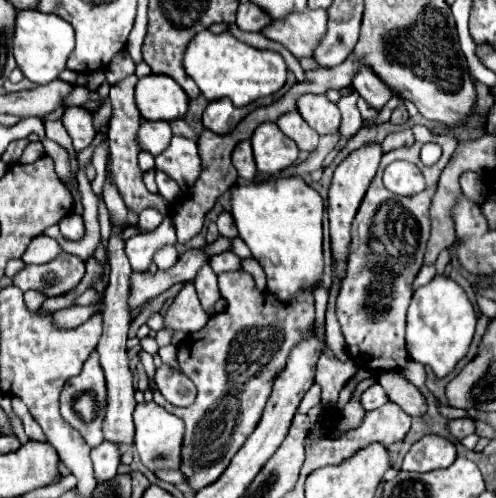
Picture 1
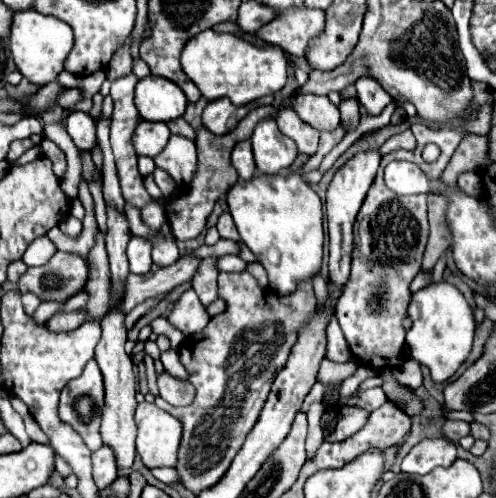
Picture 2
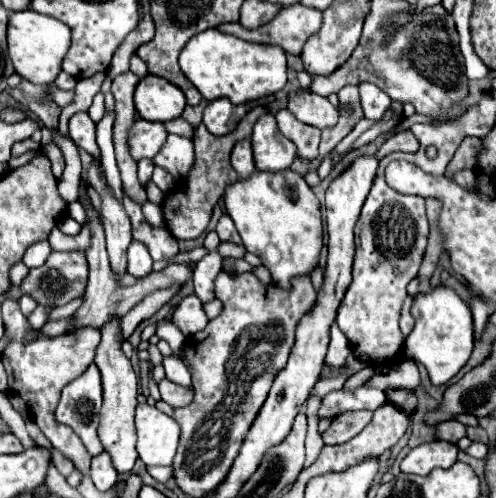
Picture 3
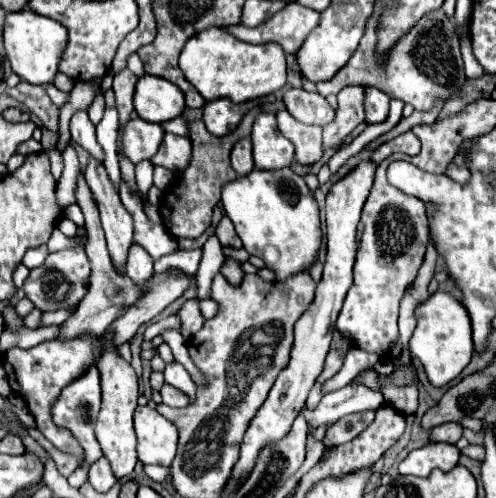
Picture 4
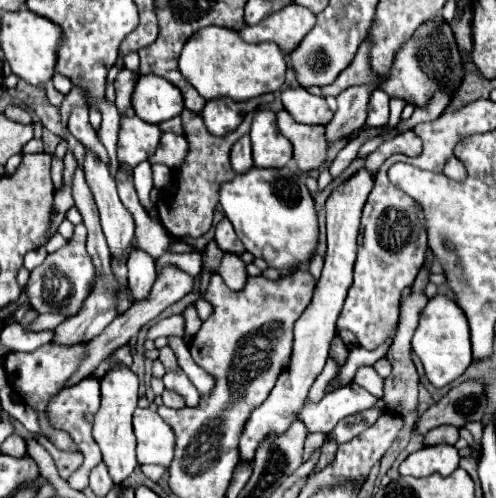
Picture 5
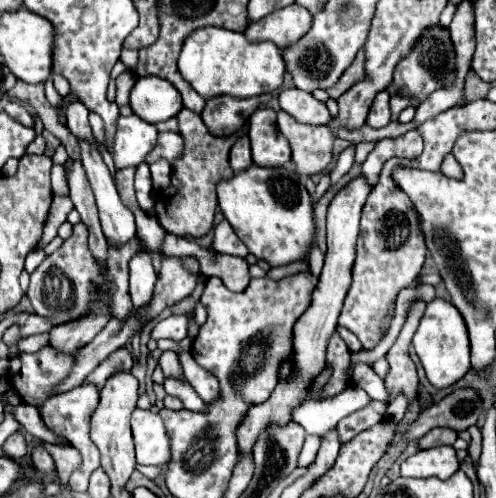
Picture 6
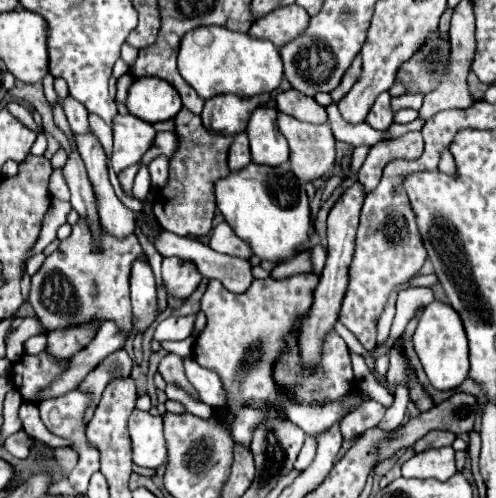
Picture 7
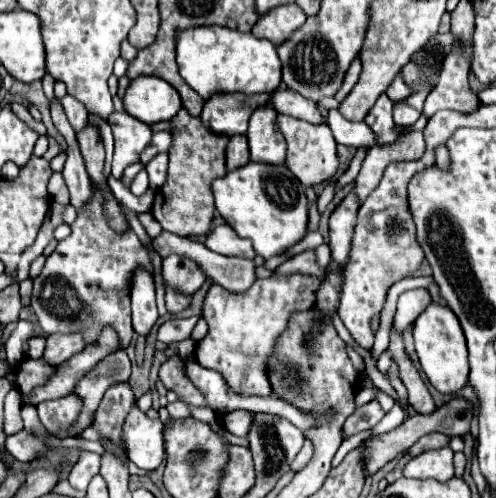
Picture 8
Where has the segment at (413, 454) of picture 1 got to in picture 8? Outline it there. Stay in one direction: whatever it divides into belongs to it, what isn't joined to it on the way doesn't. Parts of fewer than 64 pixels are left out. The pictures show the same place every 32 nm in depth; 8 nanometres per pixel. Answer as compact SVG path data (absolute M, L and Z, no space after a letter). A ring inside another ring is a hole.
M446 448L428 450L408 462L404 468L406 478L434 478L438 482L446 482L454 476L454 464L452 464L454 452Z

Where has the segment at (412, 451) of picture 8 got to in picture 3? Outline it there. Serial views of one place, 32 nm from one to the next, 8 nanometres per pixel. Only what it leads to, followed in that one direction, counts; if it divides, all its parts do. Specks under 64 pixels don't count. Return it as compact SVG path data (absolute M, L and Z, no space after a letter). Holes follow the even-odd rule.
M448 420L436 426L436 438L456 444L466 434L466 426L462 426L458 420Z

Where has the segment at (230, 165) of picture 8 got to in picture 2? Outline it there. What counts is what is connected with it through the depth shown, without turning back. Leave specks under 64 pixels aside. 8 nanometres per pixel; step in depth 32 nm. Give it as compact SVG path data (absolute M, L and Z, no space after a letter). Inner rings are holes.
M242 140L242 142L238 142L234 146L234 150L232 150L232 166L236 168L236 172L238 172L238 176L242 180L250 180L256 174L256 164L254 164L250 140Z

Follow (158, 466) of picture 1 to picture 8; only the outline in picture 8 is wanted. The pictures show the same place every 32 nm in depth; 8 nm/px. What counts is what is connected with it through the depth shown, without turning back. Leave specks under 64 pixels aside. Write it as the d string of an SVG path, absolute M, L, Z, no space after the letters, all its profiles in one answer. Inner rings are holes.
M136 404L126 416L122 442L126 456L142 470L156 470L164 460L164 436L160 420L150 420Z

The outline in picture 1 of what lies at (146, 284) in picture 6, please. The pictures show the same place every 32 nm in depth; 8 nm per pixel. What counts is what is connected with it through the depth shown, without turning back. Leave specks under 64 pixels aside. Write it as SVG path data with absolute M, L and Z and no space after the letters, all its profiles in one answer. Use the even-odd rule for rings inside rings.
M168 216L154 232L136 234L126 242L126 256L130 260L132 272L148 272L154 252L166 244L176 244L176 232Z

